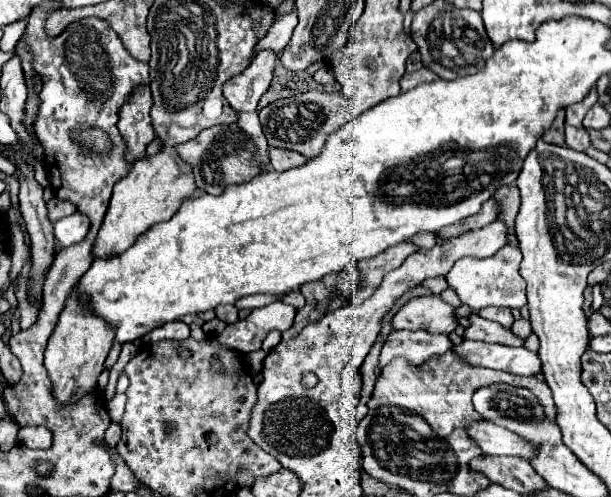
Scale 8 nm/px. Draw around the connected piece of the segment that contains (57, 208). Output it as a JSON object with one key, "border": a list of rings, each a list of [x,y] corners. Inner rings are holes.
{"border":[[[57,196],[47,202],[47,210],[49,210],[49,218],[51,218],[51,220],[59,220],[59,218],[63,218],[63,216],[67,216],[67,214],[77,212],[77,210],[75,210],[75,204],[71,204],[71,202],[67,202],[67,200],[63,202],[63,200],[59,200]]]}

